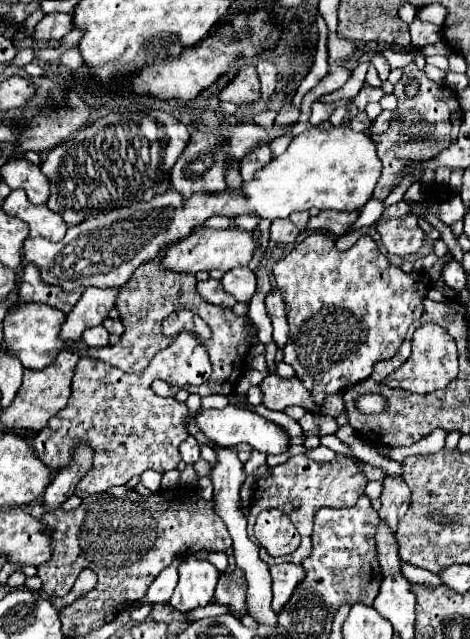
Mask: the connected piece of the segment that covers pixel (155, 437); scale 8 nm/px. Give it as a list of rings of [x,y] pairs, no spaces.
[[[88,357],[78,361],[68,407],[52,417],[34,439],[38,457],[54,471],[72,463],[80,443],[90,445],[94,453],[92,467],[76,489],[78,497],[88,497],[114,485],[124,485],[128,479],[146,469],[166,473],[180,463],[178,447],[188,437],[188,407],[172,397],[158,397],[150,389],[150,383],[152,375],[148,371],[122,373],[104,361]]]

